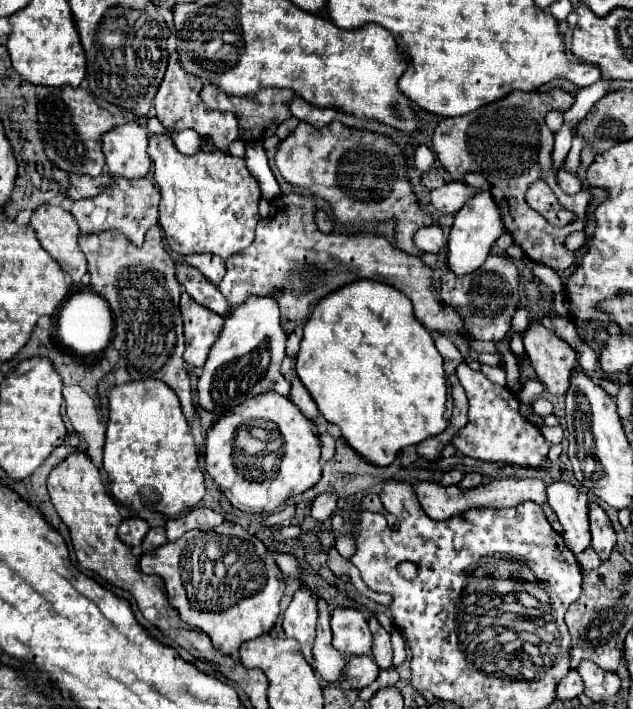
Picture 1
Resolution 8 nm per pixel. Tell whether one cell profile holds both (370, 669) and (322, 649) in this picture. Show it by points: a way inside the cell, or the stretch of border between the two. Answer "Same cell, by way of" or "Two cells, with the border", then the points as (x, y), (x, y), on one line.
Two cells, with the border (339, 684), (341, 681), (341, 676), (347, 658)

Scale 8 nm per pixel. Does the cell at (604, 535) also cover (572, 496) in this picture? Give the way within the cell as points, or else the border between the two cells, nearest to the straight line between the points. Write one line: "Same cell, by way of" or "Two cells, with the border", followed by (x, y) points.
Two cells, with the border (590, 502), (588, 503), (588, 519), (590, 522), (590, 531), (592, 536), (591, 545)

